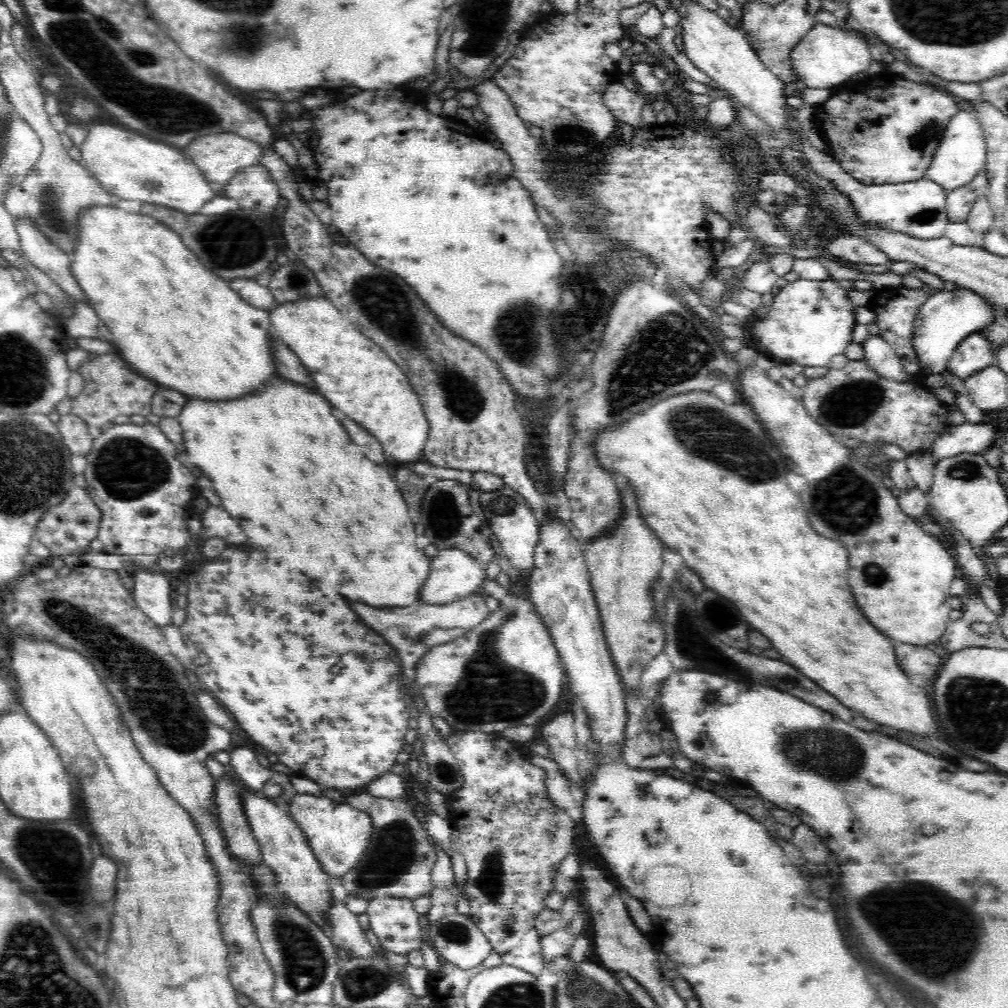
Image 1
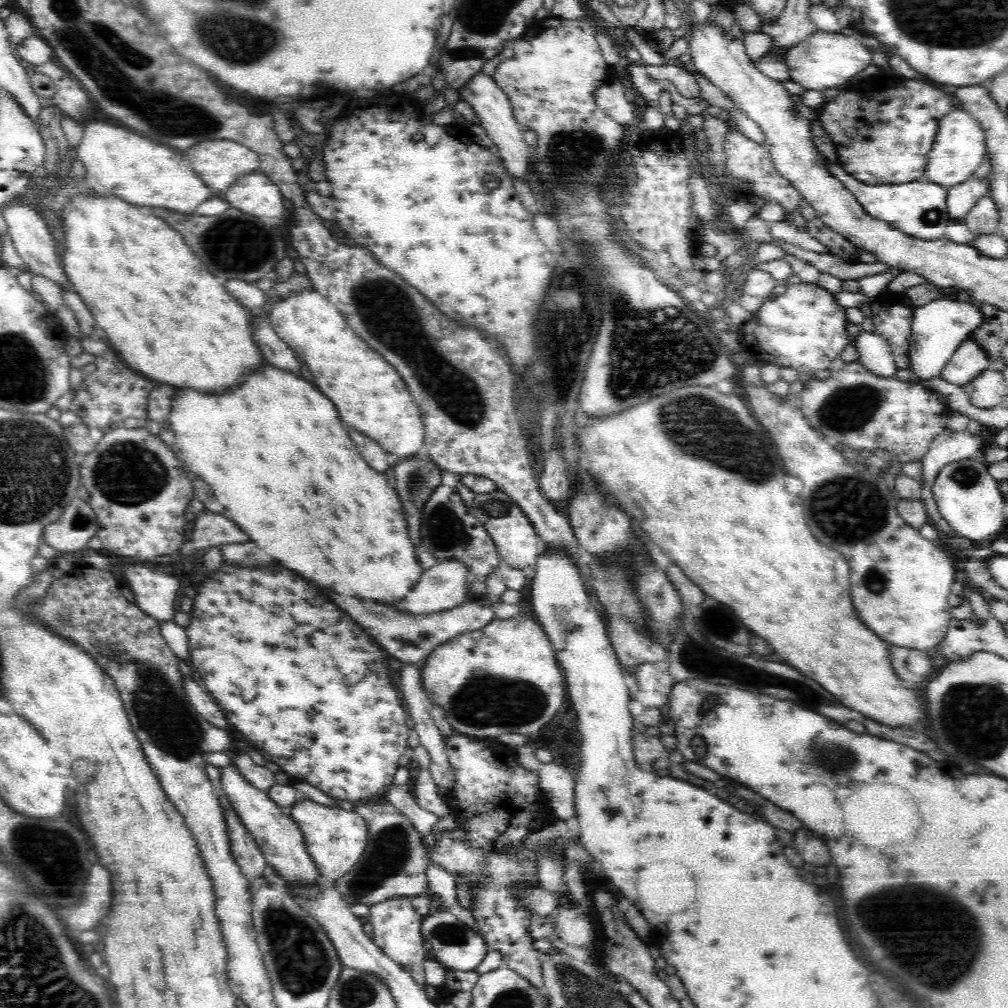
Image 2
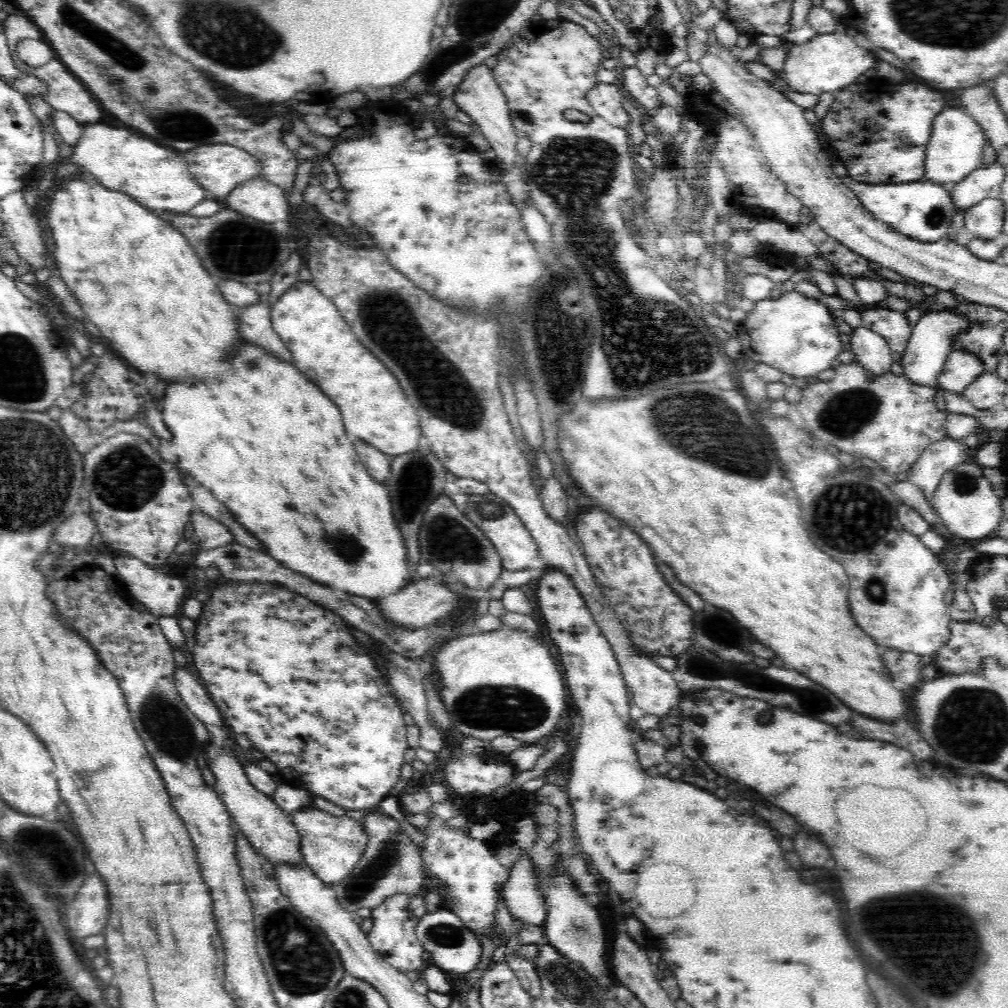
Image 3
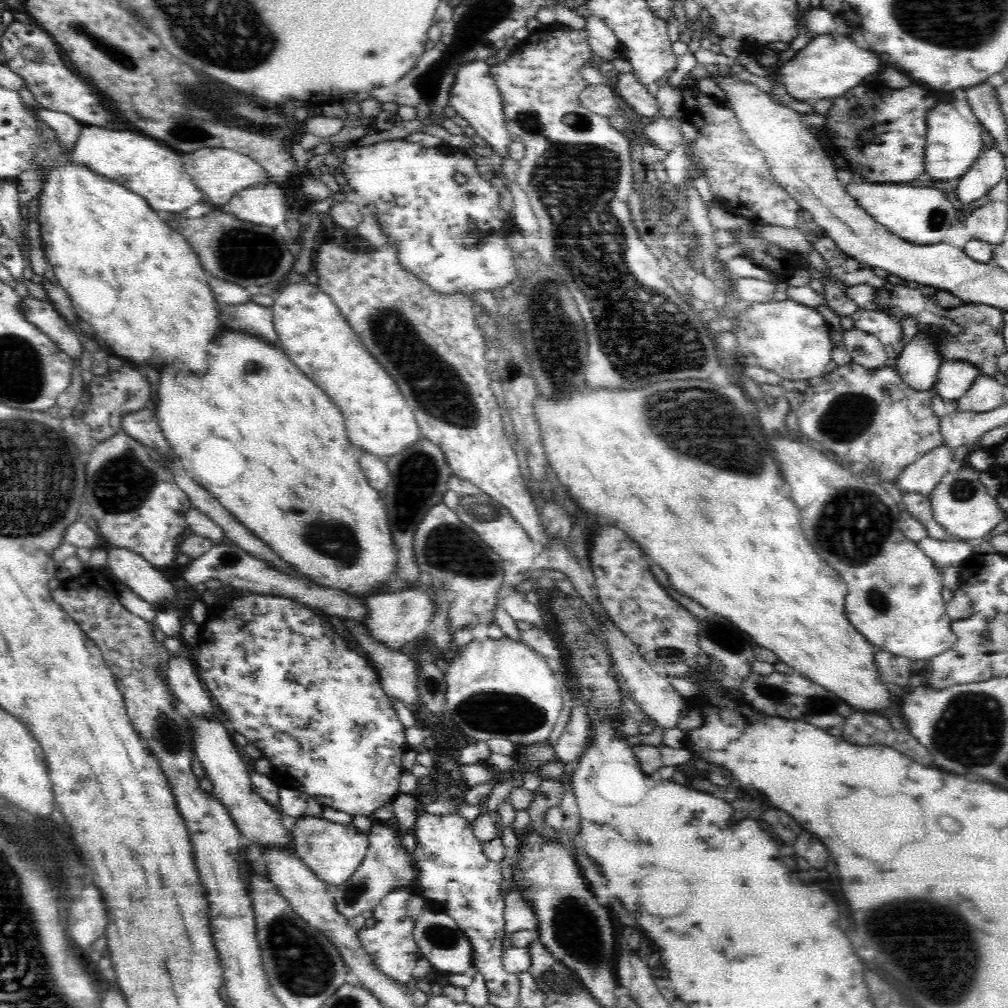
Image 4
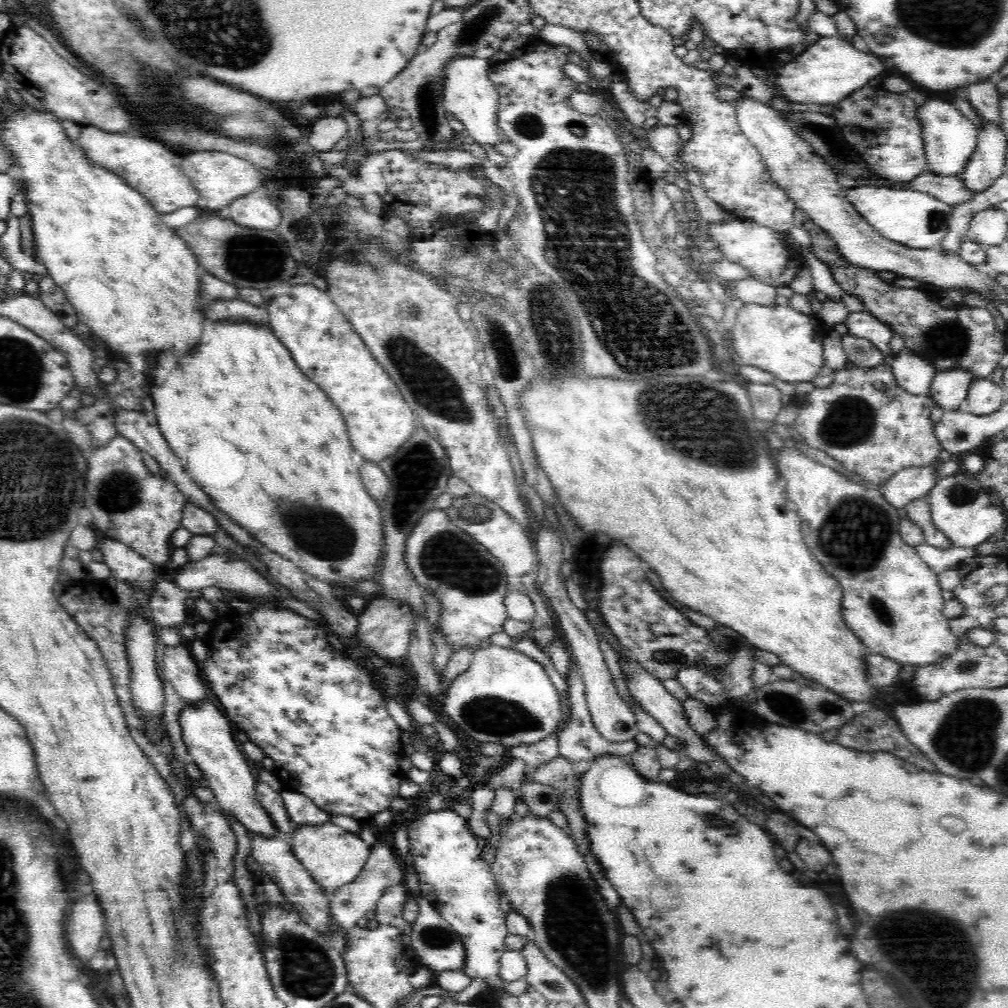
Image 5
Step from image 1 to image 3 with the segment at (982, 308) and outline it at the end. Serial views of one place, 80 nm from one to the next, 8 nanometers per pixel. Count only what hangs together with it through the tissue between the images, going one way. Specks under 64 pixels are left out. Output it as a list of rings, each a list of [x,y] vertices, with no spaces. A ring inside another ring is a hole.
[[[940,306],[939,309],[924,311],[913,328],[910,340],[904,351],[904,358],[900,365],[904,369],[904,376],[910,382],[920,386],[934,386],[937,376],[944,370],[948,356],[953,351],[954,344],[960,334],[964,334],[972,326],[972,319],[968,313],[960,313],[956,308]]]

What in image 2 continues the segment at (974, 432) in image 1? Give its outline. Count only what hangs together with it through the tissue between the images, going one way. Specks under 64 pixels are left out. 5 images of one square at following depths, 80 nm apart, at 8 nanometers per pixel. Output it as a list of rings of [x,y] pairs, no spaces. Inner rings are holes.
[[[948,428],[938,434],[930,444],[928,452],[921,458],[922,480],[921,500],[926,506],[926,513],[930,522],[936,526],[941,534],[958,535],[942,518],[932,492],[932,484],[936,476],[948,462],[956,462],[961,458],[970,458],[987,447],[981,435],[972,435],[968,430],[954,432]]]

